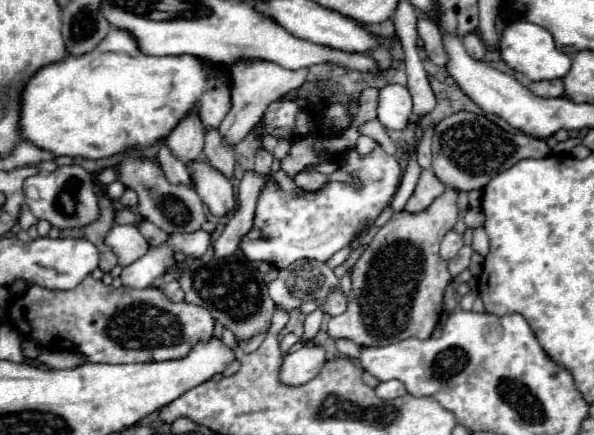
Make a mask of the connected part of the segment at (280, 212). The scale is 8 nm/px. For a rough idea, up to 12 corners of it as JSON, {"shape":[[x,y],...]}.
{"shape":[[347,149],[299,195],[269,179],[241,253],[285,269],[327,261],[369,229],[401,181],[393,155]]}

